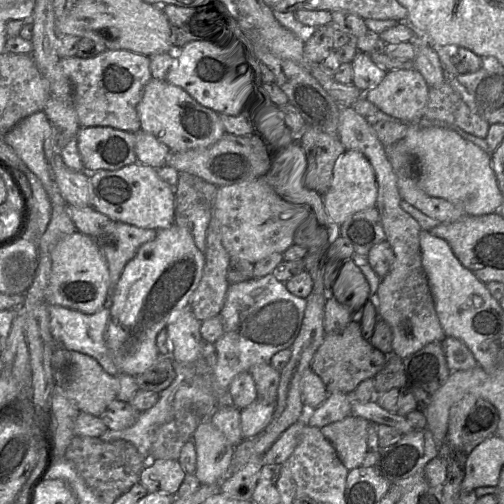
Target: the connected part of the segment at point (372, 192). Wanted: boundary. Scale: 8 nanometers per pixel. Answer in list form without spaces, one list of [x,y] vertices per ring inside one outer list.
[[[345,151],[329,192],[322,196],[328,212],[331,236],[341,237],[341,231],[349,220],[366,209],[376,207],[377,192],[375,175],[368,159],[360,151]]]

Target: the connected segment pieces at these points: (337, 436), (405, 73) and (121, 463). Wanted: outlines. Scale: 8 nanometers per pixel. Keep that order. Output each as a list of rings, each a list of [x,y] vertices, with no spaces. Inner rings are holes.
[[[349,415],[345,419],[319,428],[334,446],[343,465],[348,469],[362,466],[368,449],[368,436],[373,425],[368,420]]]
[[[414,68],[387,71],[377,86],[365,92],[366,99],[381,112],[403,123],[423,117],[428,95],[428,84]]]
[[[74,436],[65,457],[71,461],[86,484],[96,491],[121,491],[125,493],[140,481],[142,470],[149,459],[136,446],[123,439],[104,441],[99,437]]]

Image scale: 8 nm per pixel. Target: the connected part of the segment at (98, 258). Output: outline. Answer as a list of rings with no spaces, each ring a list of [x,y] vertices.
[[[75,230],[60,240],[52,251],[47,302],[91,314],[107,304],[110,292],[111,279],[108,266],[94,238]]]

